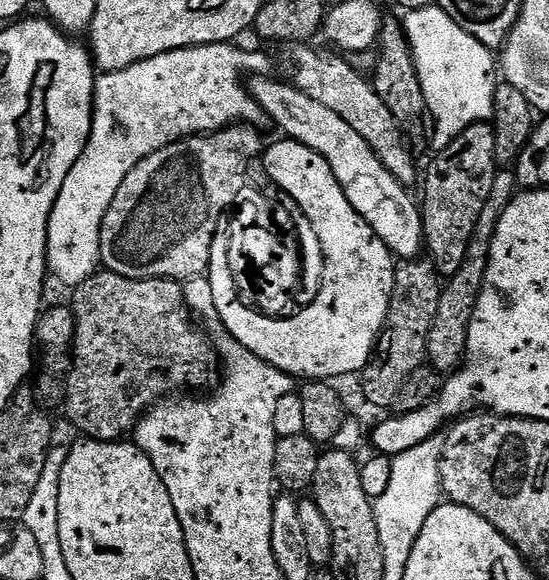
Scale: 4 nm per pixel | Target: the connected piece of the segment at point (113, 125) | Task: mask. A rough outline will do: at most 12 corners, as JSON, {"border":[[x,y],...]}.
{"border":[[233,42],[95,78],[88,145],[60,185],[46,265],[99,270],[116,189],[149,155],[264,116]]}

